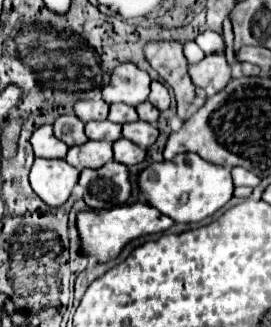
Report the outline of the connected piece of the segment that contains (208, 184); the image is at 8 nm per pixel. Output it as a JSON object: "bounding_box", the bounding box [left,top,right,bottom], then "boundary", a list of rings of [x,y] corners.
{"bounding_box":[138,154,234,222],"boundary":[[[178,154],[170,162],[150,164],[140,174],[138,184],[148,204],[170,216],[174,222],[200,222],[220,210],[234,192],[230,168],[210,164],[198,154]]]}

